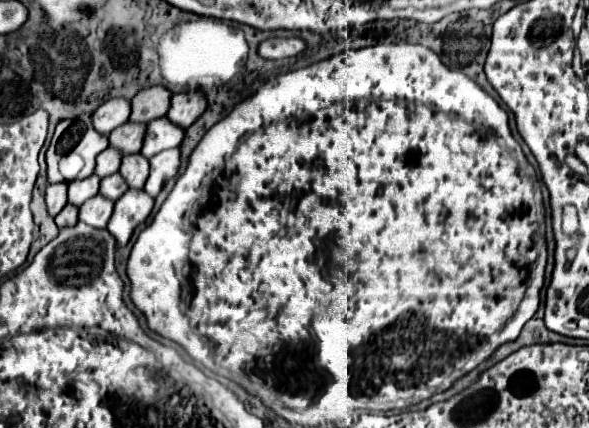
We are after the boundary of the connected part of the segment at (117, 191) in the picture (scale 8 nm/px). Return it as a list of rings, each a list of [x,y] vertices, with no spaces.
[[[115,173],[115,175],[109,175],[109,177],[101,179],[99,195],[103,195],[105,199],[115,201],[115,199],[119,199],[127,189],[129,189],[129,187],[127,187],[127,183],[121,179],[121,175],[119,175],[119,173]]]

